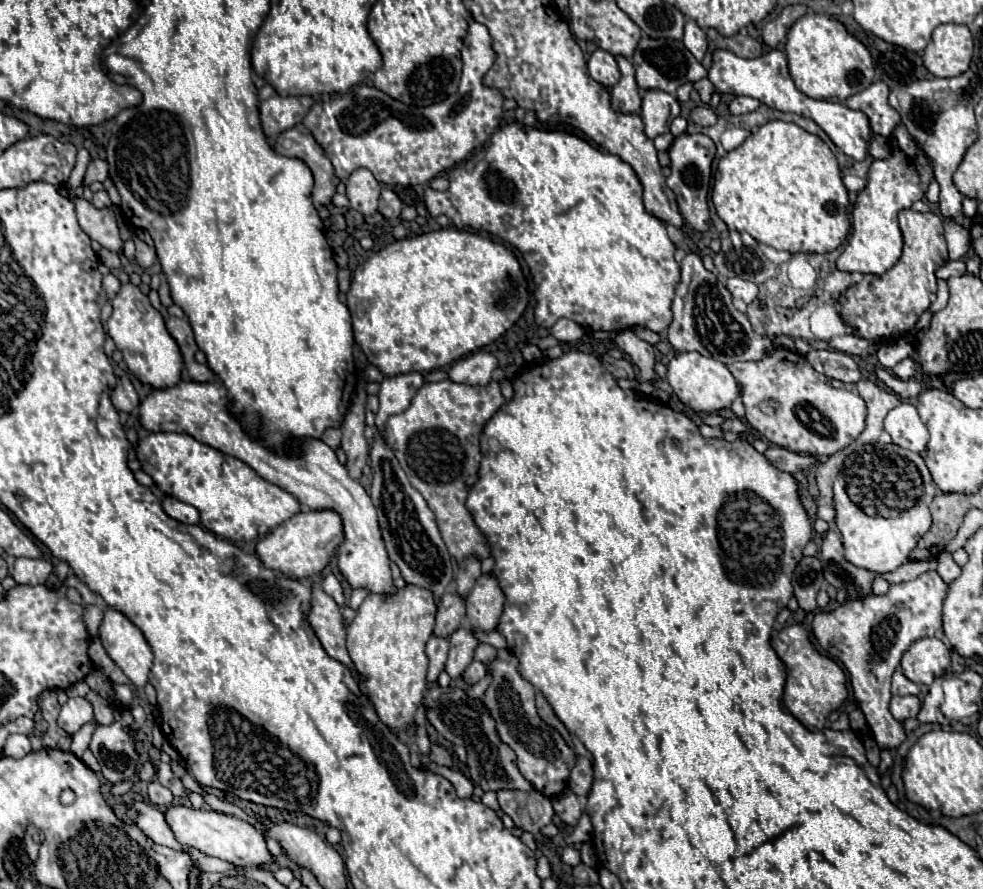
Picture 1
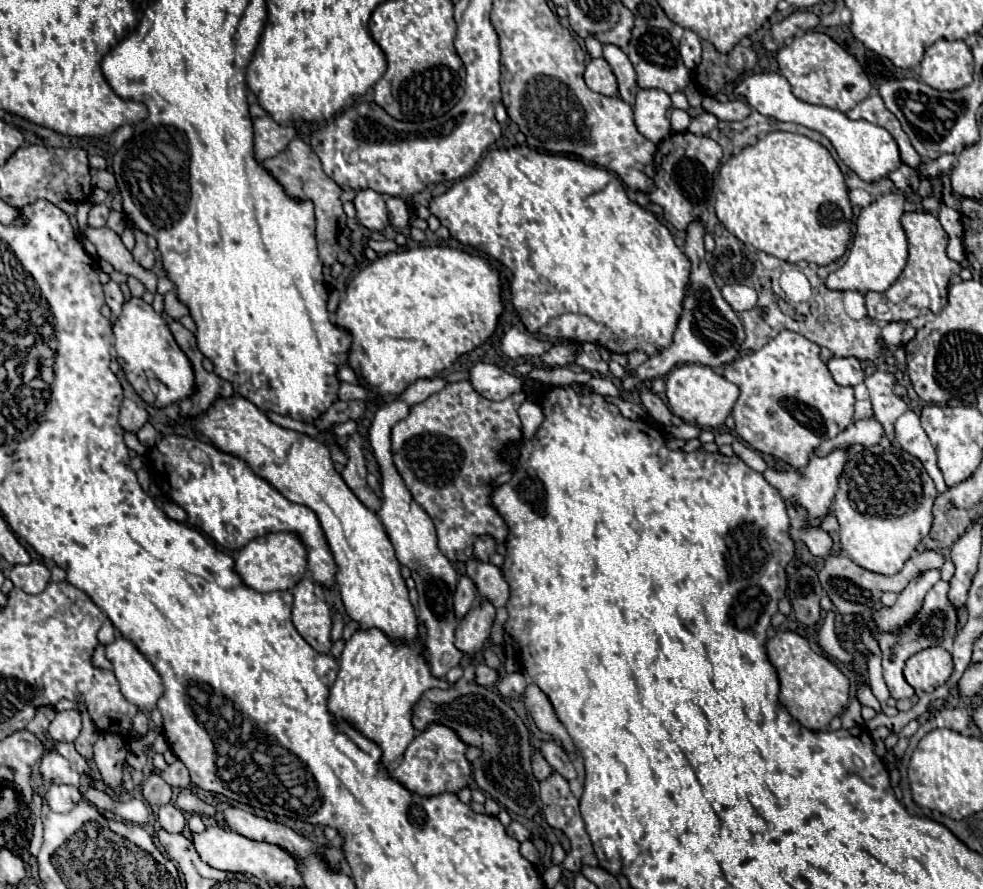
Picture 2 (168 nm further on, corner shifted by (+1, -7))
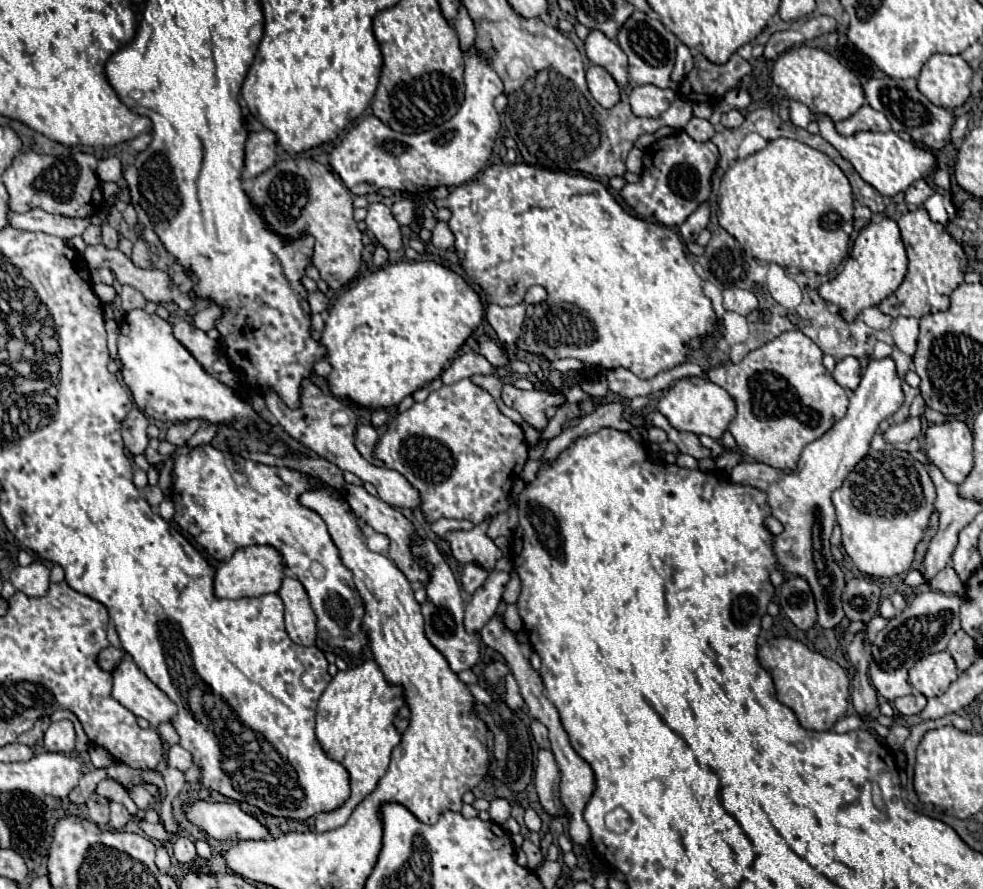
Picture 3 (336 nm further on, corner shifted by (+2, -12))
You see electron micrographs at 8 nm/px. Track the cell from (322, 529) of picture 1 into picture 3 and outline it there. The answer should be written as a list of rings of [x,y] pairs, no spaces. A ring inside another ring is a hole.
[[[252,545],[238,549],[230,561],[222,563],[214,575],[214,595],[218,599],[242,599],[242,597],[260,597],[266,593],[278,593],[284,579],[282,557],[274,547]]]

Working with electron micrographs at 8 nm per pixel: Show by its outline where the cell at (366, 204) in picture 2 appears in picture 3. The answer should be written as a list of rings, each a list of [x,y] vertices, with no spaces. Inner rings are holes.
[[[370,203],[368,205],[368,217],[366,217],[368,229],[374,233],[378,243],[386,251],[398,251],[402,249],[402,231],[398,221],[392,217],[392,211],[382,203]]]

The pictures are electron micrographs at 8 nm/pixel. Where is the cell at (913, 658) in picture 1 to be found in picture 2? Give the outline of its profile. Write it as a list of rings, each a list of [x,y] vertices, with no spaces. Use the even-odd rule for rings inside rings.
[[[931,646],[913,654],[905,662],[903,672],[907,682],[913,686],[920,698],[925,692],[933,692],[937,686],[943,686],[949,680],[953,672],[953,660],[947,650]]]

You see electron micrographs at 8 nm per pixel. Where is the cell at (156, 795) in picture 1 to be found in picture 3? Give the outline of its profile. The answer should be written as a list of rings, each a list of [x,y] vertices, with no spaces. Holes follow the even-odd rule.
[[[184,835],[176,837],[172,847],[174,847],[174,857],[178,859],[178,863],[182,863],[186,867],[192,867],[196,863],[196,859],[198,859],[196,847],[194,847],[194,843],[188,837],[184,837]]]

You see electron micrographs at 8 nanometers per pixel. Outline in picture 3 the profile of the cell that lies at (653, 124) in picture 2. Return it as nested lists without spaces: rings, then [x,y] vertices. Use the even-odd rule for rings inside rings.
[[[644,85],[644,87],[634,87],[628,95],[632,113],[638,117],[660,117],[672,101],[676,99],[676,91],[672,89],[660,89],[654,85]]]

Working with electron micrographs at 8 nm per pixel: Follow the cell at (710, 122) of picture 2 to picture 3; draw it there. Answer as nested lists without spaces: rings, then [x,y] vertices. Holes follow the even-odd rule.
[[[692,117],[688,121],[688,125],[684,127],[684,131],[694,139],[694,141],[710,141],[712,135],[714,135],[714,127],[708,119],[698,119],[698,117]]]

